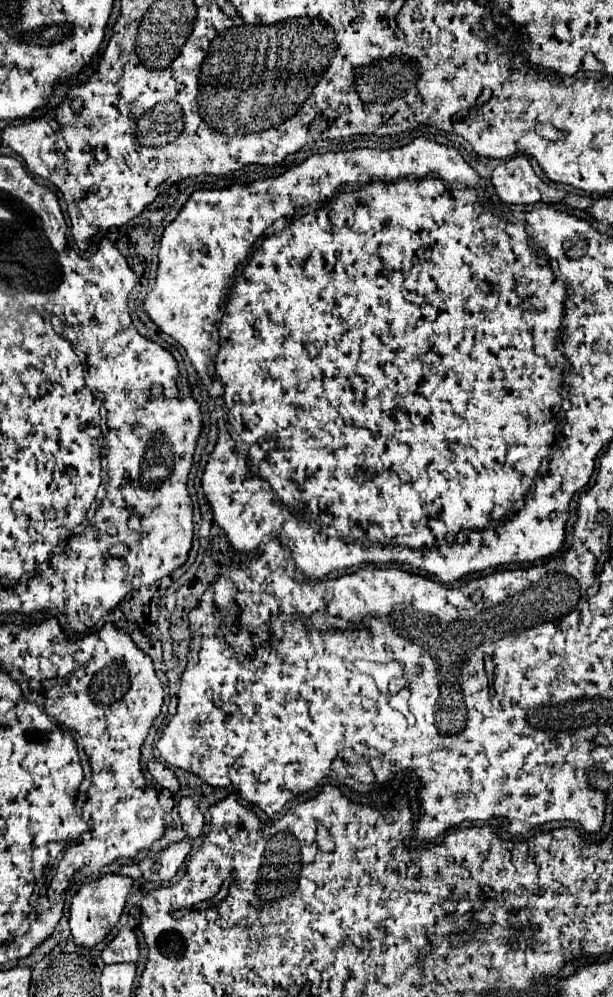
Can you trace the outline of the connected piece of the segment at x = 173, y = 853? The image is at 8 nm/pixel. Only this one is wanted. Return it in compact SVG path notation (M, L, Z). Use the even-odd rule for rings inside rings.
M184 838L180 842L172 842L168 848L124 868L124 874L132 878L142 878L148 882L168 882L176 876L184 858L190 852L190 840Z

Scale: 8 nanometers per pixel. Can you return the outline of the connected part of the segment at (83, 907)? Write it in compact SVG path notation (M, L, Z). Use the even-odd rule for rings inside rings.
M104 874L102 878L80 886L70 904L70 930L78 946L96 946L98 942L104 940L104 936L116 926L130 888L132 878L126 878L122 874Z

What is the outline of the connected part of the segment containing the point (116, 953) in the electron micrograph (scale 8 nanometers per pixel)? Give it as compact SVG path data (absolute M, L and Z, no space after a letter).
M120 928L114 940L102 950L102 960L106 964L136 962L138 960L138 940L130 928Z

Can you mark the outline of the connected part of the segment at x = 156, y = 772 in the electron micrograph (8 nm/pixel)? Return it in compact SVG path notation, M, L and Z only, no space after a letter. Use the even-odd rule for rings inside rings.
M152 758L152 760L148 762L148 772L154 776L154 780L156 780L162 788L166 788L166 790L170 790L170 792L178 792L178 788L180 788L178 778L176 778L176 774L174 774L164 762Z

